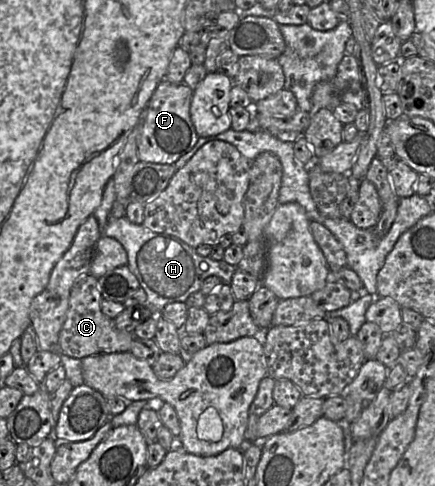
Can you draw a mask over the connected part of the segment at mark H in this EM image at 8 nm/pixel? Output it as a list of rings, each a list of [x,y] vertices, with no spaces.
[[[112,177],[106,183],[101,204],[93,215],[99,223],[102,235],[115,238],[125,248],[128,257],[127,266],[138,279],[140,287],[147,295],[146,302],[155,312],[161,313],[169,303],[185,302],[189,295],[201,289],[203,281],[209,276],[217,276],[223,284],[230,284],[237,268],[223,259],[216,261],[209,256],[201,256],[195,248],[180,238],[154,232],[144,224],[132,223],[126,216],[109,220],[109,213],[115,200],[115,181]]]

